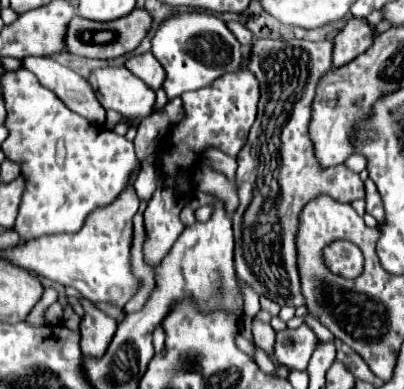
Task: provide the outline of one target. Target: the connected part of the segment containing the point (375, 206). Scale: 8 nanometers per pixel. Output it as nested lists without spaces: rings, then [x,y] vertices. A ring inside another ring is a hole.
[[[366,180],[366,212],[372,214],[378,222],[384,218],[382,200],[380,200],[380,194],[378,194],[376,184],[372,180]]]

